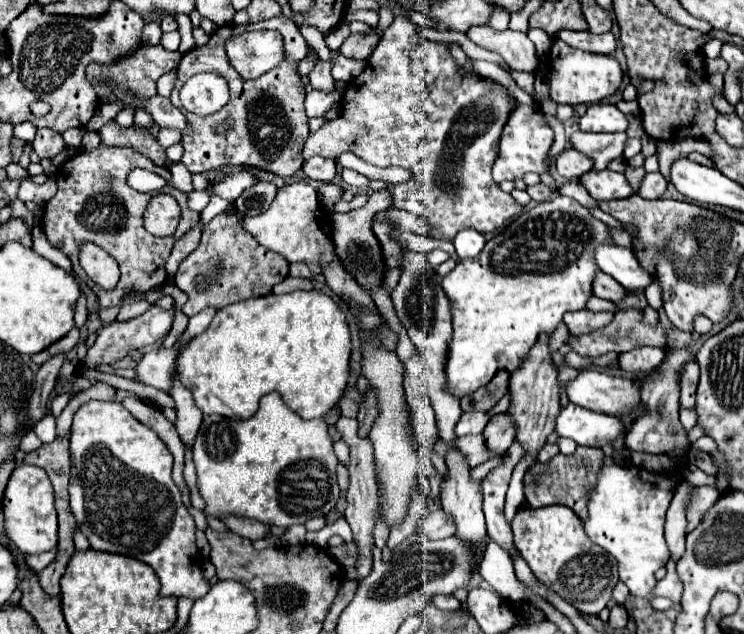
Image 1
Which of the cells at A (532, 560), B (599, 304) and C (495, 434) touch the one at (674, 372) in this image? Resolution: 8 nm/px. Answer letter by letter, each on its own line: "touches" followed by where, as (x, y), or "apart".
A: apart
B: apart
C: apart

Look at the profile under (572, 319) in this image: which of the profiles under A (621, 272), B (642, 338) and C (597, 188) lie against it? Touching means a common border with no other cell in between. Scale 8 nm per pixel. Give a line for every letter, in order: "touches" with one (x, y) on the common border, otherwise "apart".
A: apart
B: touches (595, 330)
C: apart

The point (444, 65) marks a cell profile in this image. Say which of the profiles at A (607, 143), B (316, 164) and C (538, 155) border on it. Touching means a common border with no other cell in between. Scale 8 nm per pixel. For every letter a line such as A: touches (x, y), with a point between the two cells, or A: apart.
A: apart
B: touches (320, 155)
C: touches (499, 144)

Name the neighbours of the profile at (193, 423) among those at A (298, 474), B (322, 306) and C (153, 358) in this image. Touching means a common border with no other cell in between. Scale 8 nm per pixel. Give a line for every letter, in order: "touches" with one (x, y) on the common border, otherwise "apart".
A: touches (197, 431)
B: touches (189, 391)
C: touches (172, 381)

